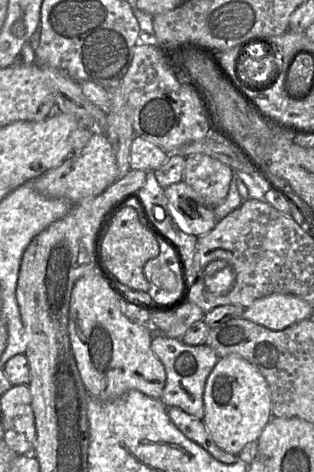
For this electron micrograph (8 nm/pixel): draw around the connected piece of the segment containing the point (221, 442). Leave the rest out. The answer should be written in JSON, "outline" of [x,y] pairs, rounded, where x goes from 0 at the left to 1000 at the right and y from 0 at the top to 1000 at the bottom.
{"outline":[[[758,752],[701,758],[666,792],[646,835],[653,898],[682,939],[758,964],[796,936],[822,934],[866,888],[860,820],[831,788]]]}

